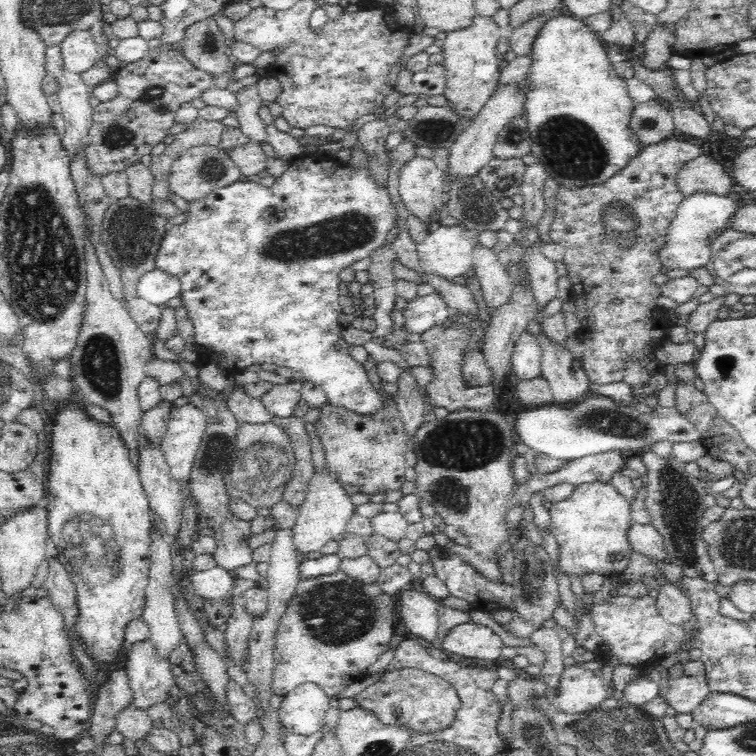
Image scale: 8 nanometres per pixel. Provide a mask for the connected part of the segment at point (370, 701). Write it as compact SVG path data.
M419 668L389 670L383 676L354 696L356 704L376 715L384 725L398 725L414 733L433 733L448 728L461 707L457 690L441 676Z

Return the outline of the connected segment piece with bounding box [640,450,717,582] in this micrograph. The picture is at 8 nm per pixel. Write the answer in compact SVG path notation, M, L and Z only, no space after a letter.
M651 450L640 456L647 469L643 480L648 492L642 507L648 510L651 524L662 535L666 562L680 566L686 576L716 582L717 572L701 535L704 527L703 512L706 510L704 482L686 472L685 464L675 458L663 459Z

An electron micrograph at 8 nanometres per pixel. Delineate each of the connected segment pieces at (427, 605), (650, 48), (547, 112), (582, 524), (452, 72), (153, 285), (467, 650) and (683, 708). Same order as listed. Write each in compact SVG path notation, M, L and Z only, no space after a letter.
M403 588L398 596L400 602L400 618L404 620L404 626L419 636L420 641L435 642L438 640L436 632L438 630L437 609L441 602L428 596L422 589Z
M656 22L652 26L652 32L648 34L648 38L642 42L644 46L644 57L641 59L642 64L648 68L670 68L667 61L673 55L673 44L676 42L677 34L675 33L674 22Z
M564 11L548 19L534 39L530 53L532 64L523 83L527 96L524 117L532 139L531 152L538 156L550 178L570 189L599 185L641 155L644 146L630 130L636 104L628 96L626 79L614 70L604 41L583 19Z
M595 482L575 487L574 492L568 498L548 507L551 514L552 534L556 537L559 548L556 574L566 575L568 578L574 574L578 574L581 578L594 573L604 576L622 574L624 568L628 566L628 558L633 550L626 537L626 532L633 522L630 516L630 505L609 482Z
M477 14L470 28L447 33L443 40L441 52L446 69L446 86L443 94L448 100L447 106L456 111L460 118L474 120L499 84L501 56L496 51L496 46L503 33L506 31L499 27L494 19Z
M156 267L140 277L137 293L140 298L152 303L155 308L163 308L168 300L180 294L180 280Z
M472 620L450 628L441 641L443 650L452 658L459 659L464 656L464 658L480 658L494 662L505 646L494 630L476 624Z
M683 675L677 679L673 679L670 688L663 692L664 700L669 706L674 708L678 713L690 714L693 710L700 706L700 703L710 694L708 683L706 683L705 675Z

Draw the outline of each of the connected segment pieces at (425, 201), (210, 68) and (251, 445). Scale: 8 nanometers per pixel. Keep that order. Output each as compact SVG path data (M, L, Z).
M416 155L399 170L399 194L404 206L410 214L420 218L422 223L428 222L434 214L434 210L442 208L442 202L446 199L443 192L445 171L436 166L432 159Z
M212 16L186 26L178 47L192 65L214 77L234 68L224 34Z
M239 423L237 426L236 451L231 456L230 466L226 474L226 487L228 494L240 498L255 509L270 508L272 504L282 501L282 492L285 484L290 480L295 466L292 443L284 429L272 423L250 424Z

